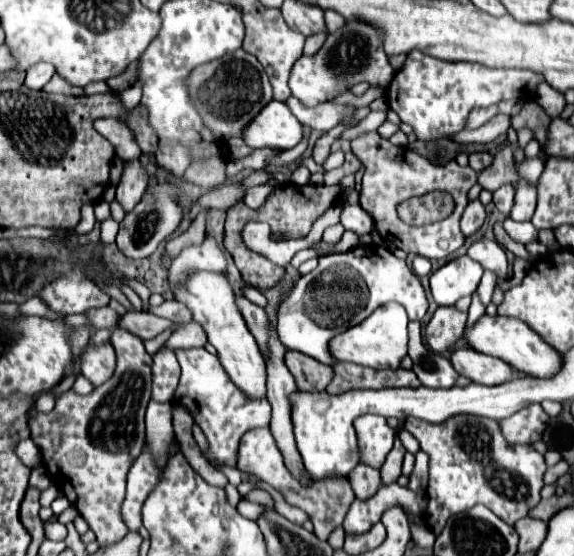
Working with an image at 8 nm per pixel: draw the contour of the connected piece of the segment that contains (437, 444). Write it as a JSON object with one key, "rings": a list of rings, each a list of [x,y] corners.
{"rings":[[[453,415],[443,423],[405,419],[403,425],[429,455],[429,485],[425,525],[437,535],[453,513],[477,503],[487,505],[505,523],[515,525],[539,501],[543,488],[545,457],[531,445],[509,445],[495,419],[475,415]]]}

